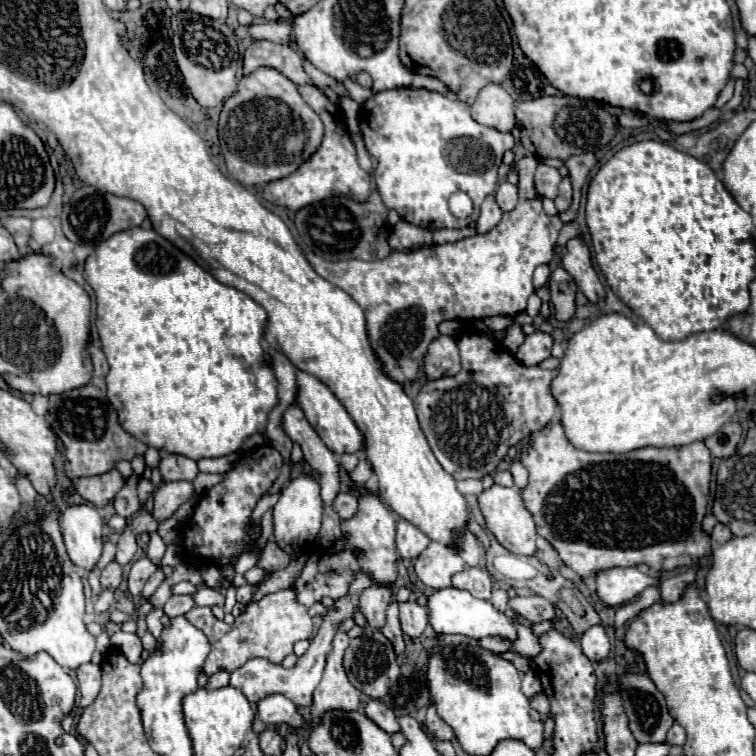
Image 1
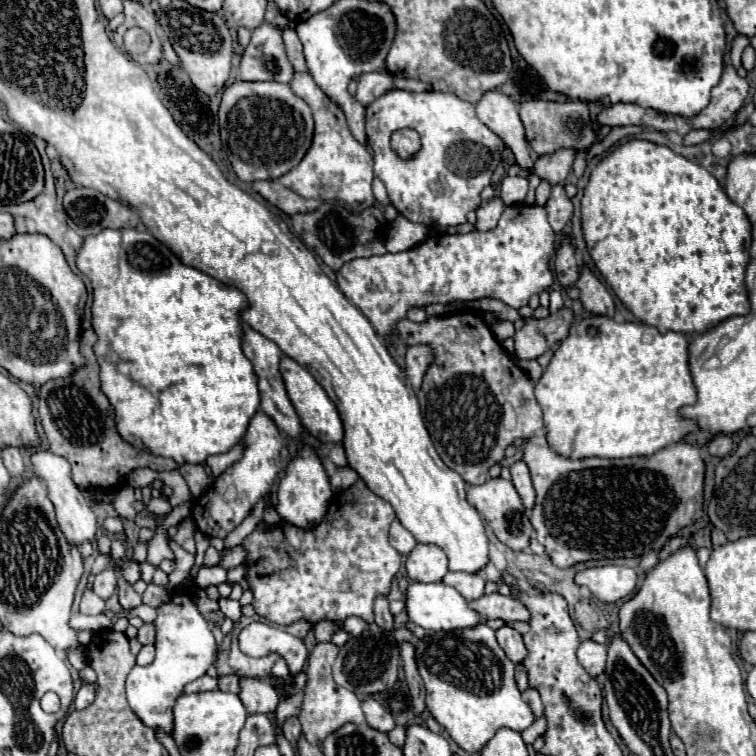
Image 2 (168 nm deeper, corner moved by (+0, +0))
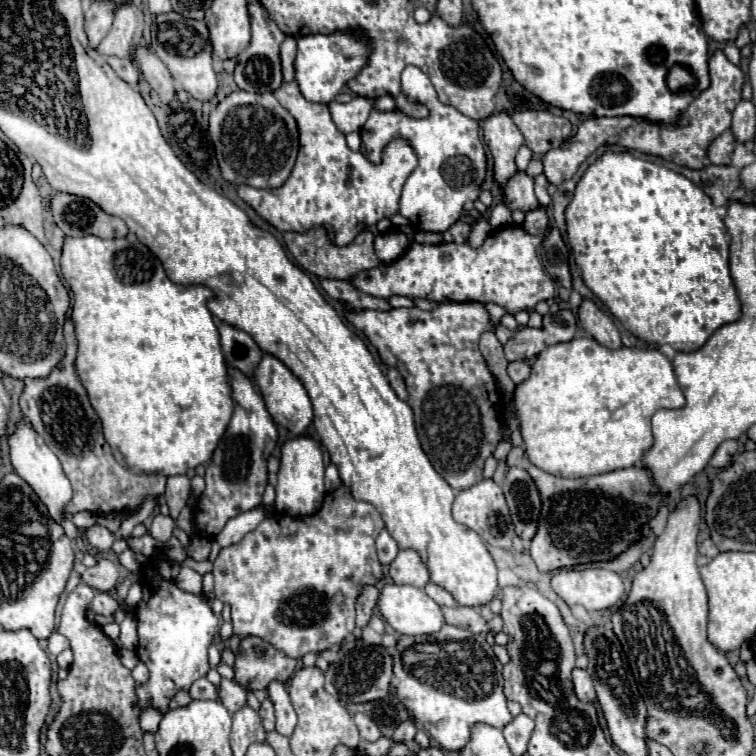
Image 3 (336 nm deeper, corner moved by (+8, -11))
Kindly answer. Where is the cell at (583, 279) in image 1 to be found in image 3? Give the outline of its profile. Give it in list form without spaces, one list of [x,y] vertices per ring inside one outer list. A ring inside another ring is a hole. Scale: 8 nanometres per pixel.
[[[584,300],[584,304],[578,310],[578,320],[580,320],[580,326],[588,332],[588,336],[592,336],[598,344],[606,348],[622,346],[620,332],[614,326],[612,318],[606,312],[602,312],[592,300]]]

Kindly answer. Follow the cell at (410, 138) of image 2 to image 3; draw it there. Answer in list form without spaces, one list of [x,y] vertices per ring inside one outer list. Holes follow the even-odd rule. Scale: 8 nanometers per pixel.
[[[282,82],[274,92],[276,100],[296,118],[300,150],[290,178],[280,188],[260,190],[246,184],[238,186],[238,196],[250,204],[268,224],[280,232],[306,232],[316,224],[332,230],[334,244],[350,244],[364,226],[374,226],[382,218],[398,214],[404,180],[416,168],[416,154],[404,140],[392,140],[382,164],[372,164],[362,152],[348,148],[344,134],[334,126],[328,106],[308,102],[296,82]]]

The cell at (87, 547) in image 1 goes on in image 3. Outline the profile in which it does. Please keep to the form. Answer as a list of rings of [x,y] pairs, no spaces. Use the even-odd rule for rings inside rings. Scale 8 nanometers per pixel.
[[[22,418],[16,424],[14,434],[8,438],[8,446],[10,446],[10,462],[14,466],[14,472],[32,486],[32,490],[40,496],[40,500],[44,500],[44,504],[52,512],[52,518],[56,522],[60,522],[60,518],[64,516],[64,506],[72,498],[72,486],[70,486],[68,478],[64,476],[56,454],[48,448],[44,438],[40,434],[36,434],[36,430],[32,428],[32,424],[26,418]]]

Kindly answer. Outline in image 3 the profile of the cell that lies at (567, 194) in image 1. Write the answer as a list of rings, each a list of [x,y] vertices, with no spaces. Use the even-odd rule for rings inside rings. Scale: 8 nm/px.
[[[538,208],[536,212],[528,212],[524,222],[522,222],[524,232],[528,234],[546,234],[548,230],[548,216],[542,208]]]

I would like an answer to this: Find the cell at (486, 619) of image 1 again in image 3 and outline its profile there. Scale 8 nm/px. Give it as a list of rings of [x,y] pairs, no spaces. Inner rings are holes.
[[[382,586],[378,610],[398,634],[406,636],[424,636],[428,632],[438,632],[444,626],[440,606],[414,586]]]

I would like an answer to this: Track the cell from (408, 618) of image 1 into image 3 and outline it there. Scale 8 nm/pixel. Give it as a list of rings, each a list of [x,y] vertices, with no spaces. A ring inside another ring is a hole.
[[[402,722],[402,724],[394,730],[394,734],[392,734],[390,740],[394,740],[394,742],[408,742],[408,740],[412,740],[414,736],[416,736],[416,726],[414,726],[412,722]]]

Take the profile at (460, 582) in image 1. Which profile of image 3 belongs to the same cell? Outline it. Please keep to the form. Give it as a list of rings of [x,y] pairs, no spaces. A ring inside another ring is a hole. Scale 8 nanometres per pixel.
[[[426,584],[424,586],[424,592],[440,606],[456,606],[456,600],[452,600],[452,594],[450,592],[444,592],[444,588],[436,586],[436,584]]]

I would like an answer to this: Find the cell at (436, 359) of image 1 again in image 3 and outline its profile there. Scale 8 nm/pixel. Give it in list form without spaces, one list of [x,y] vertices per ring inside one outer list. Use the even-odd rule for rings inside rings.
[[[390,368],[390,370],[388,370],[388,382],[390,382],[392,390],[396,392],[396,396],[398,396],[400,400],[406,400],[406,398],[408,398],[408,394],[406,394],[406,384],[404,384],[404,380],[402,380],[402,376],[398,374],[396,368]]]

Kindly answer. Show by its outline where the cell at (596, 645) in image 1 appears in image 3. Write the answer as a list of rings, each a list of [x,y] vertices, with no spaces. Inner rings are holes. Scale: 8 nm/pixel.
[[[576,668],[572,672],[572,682],[574,682],[574,692],[576,692],[580,702],[594,702],[596,700],[592,678],[590,678],[590,674],[586,670]]]

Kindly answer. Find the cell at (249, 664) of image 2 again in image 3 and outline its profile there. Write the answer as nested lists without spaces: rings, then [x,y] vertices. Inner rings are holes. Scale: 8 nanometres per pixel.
[[[246,638],[240,642],[240,654],[236,656],[236,680],[240,686],[246,686],[250,690],[266,690],[270,682],[286,682],[292,672],[296,670],[296,660],[284,656],[276,648],[272,648],[268,642],[262,642],[260,638]]]

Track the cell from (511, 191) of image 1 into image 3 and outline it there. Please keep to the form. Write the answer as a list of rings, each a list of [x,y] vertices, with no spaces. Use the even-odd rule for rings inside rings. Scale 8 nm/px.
[[[516,172],[516,176],[508,182],[504,190],[504,202],[510,210],[530,212],[536,210],[540,204],[534,196],[534,178],[526,172]]]

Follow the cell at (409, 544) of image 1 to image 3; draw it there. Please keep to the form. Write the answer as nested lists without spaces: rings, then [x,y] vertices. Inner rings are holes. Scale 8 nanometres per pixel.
[[[382,530],[380,536],[376,538],[376,550],[378,550],[378,560],[388,566],[394,558],[396,558],[396,552],[400,550],[396,540],[388,534],[388,530]]]

